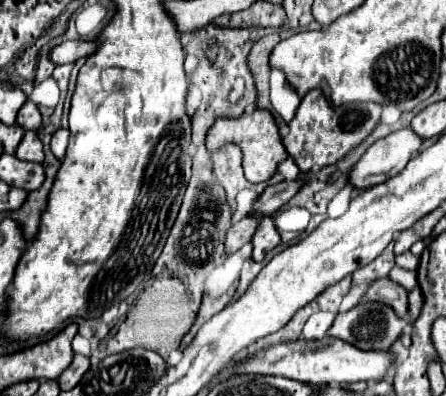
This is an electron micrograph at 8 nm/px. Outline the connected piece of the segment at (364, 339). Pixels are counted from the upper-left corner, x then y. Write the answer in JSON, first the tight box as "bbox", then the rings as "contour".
{"bbox":[327,303,405,351],"contour":[[[381,303],[357,305],[345,313],[337,313],[333,327],[327,335],[343,339],[365,351],[385,351],[401,335],[405,321],[401,321],[393,309]]]}

